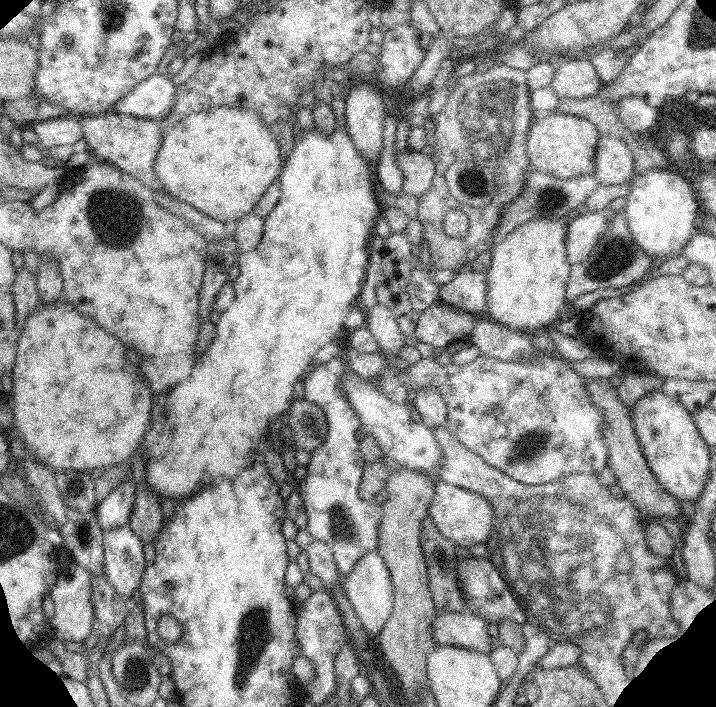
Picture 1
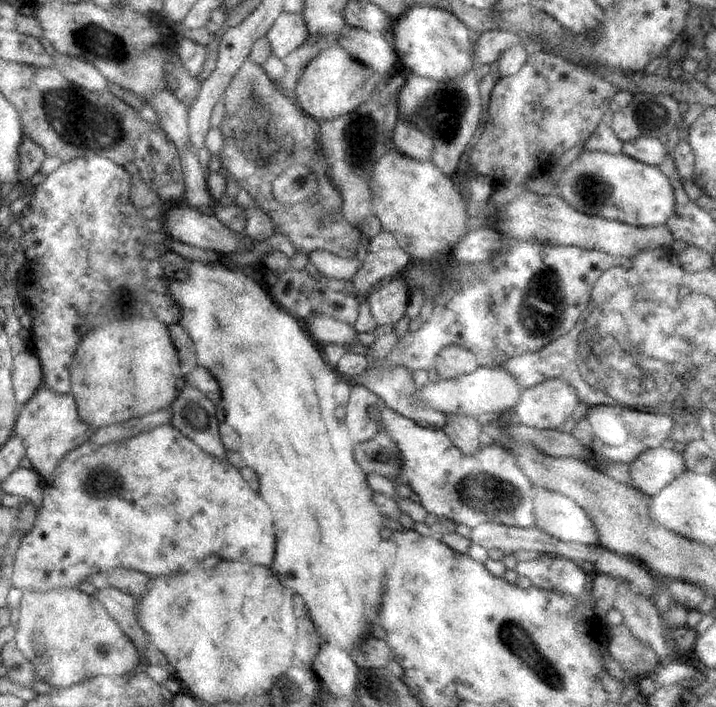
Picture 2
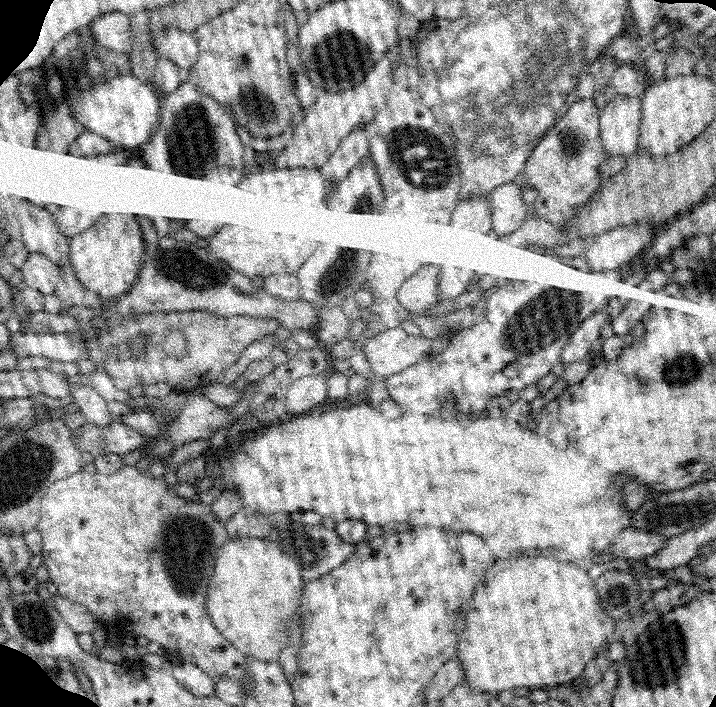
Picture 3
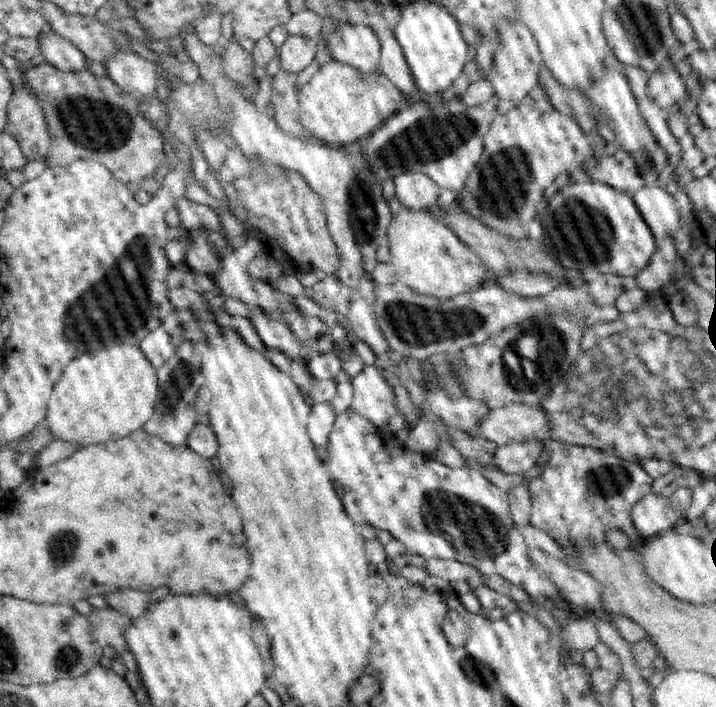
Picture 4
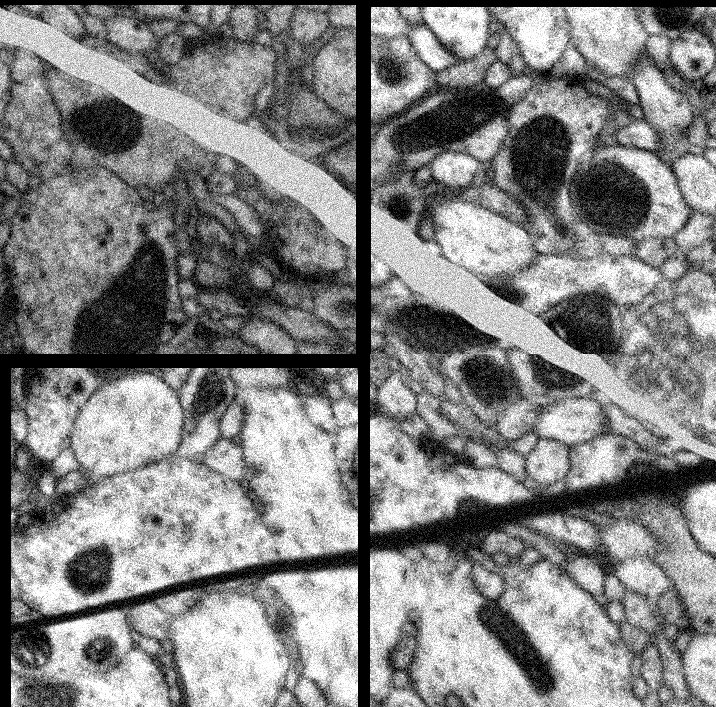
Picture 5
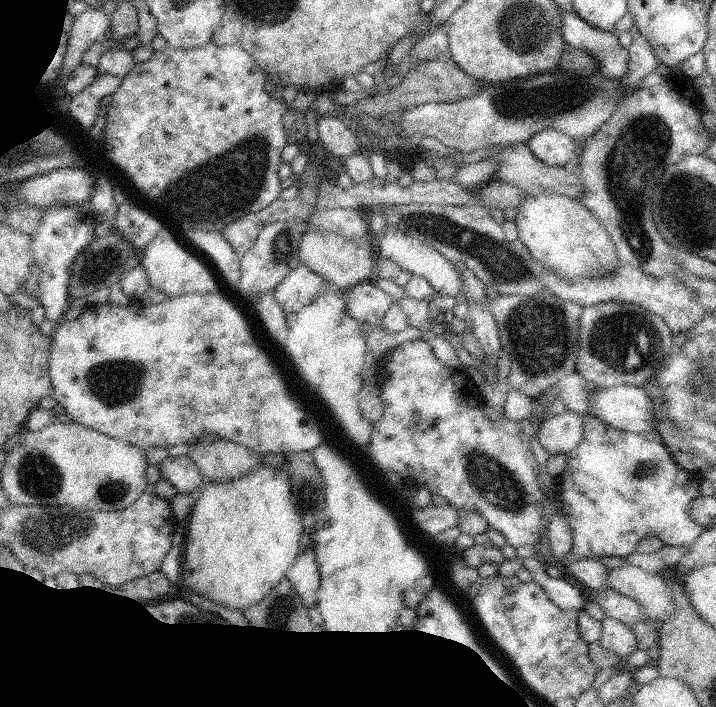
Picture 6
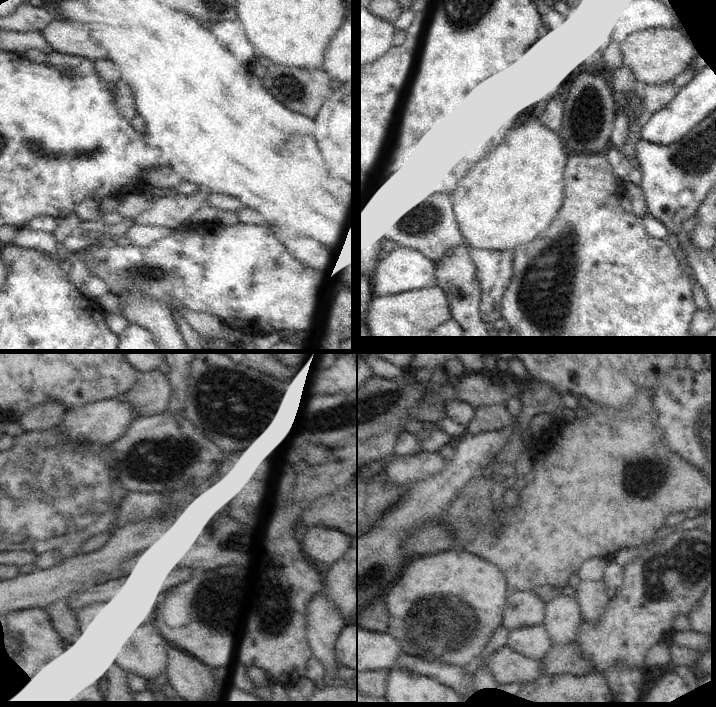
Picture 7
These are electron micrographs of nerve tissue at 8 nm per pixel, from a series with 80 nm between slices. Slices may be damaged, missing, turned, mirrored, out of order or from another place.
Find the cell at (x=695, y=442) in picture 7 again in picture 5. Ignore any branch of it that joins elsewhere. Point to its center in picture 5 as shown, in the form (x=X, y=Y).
(x=31, y=126)

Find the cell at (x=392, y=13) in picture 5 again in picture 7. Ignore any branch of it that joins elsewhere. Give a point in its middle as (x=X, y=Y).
(x=505, y=664)

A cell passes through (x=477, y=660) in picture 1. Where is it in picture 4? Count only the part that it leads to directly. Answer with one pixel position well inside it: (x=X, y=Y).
(x=680, y=565)

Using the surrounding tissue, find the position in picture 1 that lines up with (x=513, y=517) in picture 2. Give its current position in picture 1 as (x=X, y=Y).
(x=346, y=560)

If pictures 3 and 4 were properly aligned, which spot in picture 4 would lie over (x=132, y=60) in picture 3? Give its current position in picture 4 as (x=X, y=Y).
(x=485, y=51)

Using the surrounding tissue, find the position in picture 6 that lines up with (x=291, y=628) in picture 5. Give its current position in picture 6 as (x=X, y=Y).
(x=317, y=512)

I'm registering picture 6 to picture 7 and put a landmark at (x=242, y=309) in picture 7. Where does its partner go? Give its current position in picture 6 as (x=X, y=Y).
(x=456, y=400)

